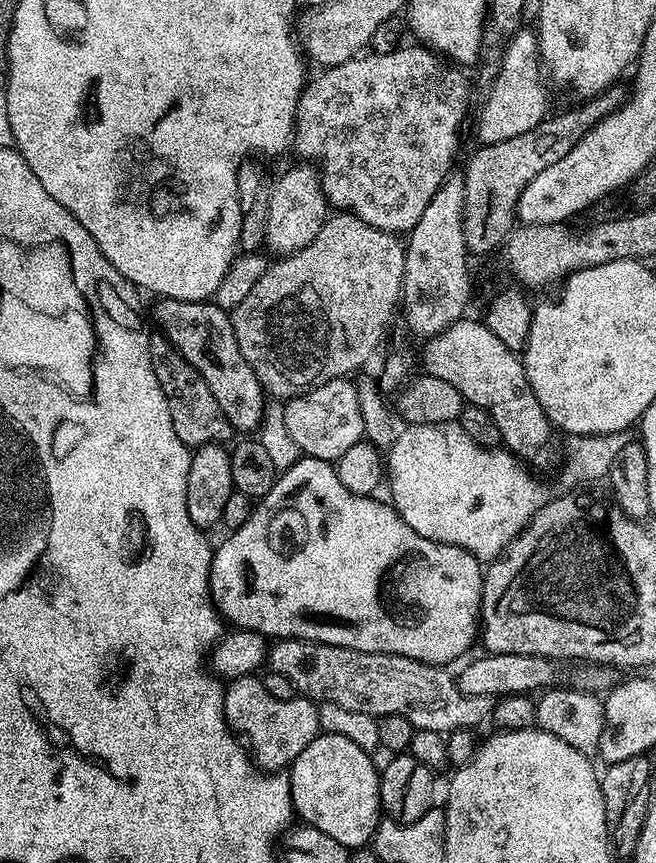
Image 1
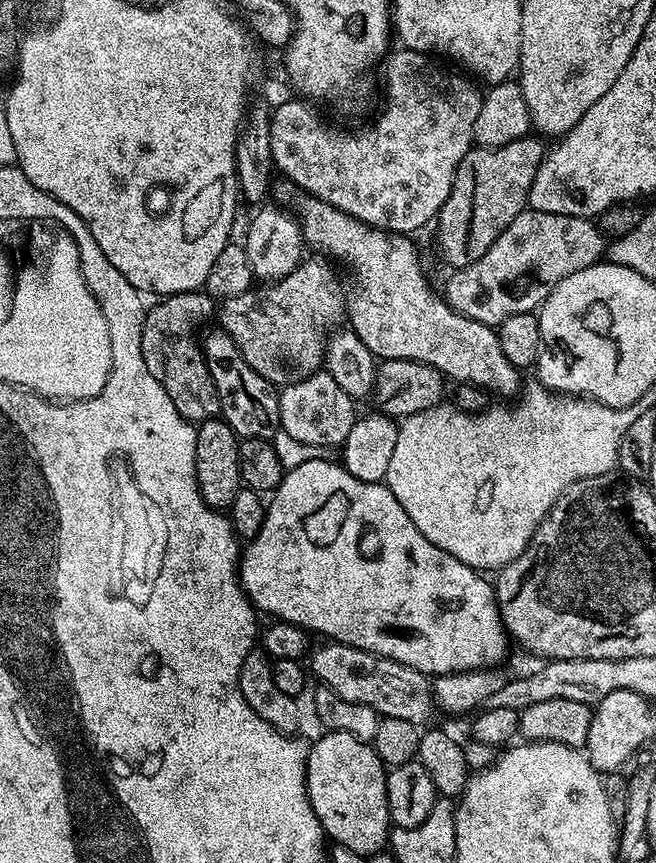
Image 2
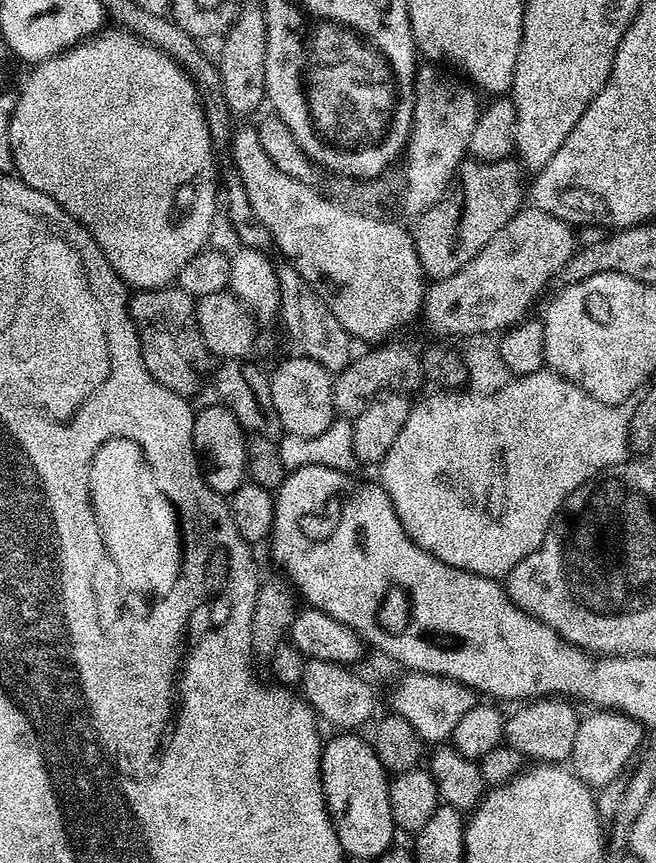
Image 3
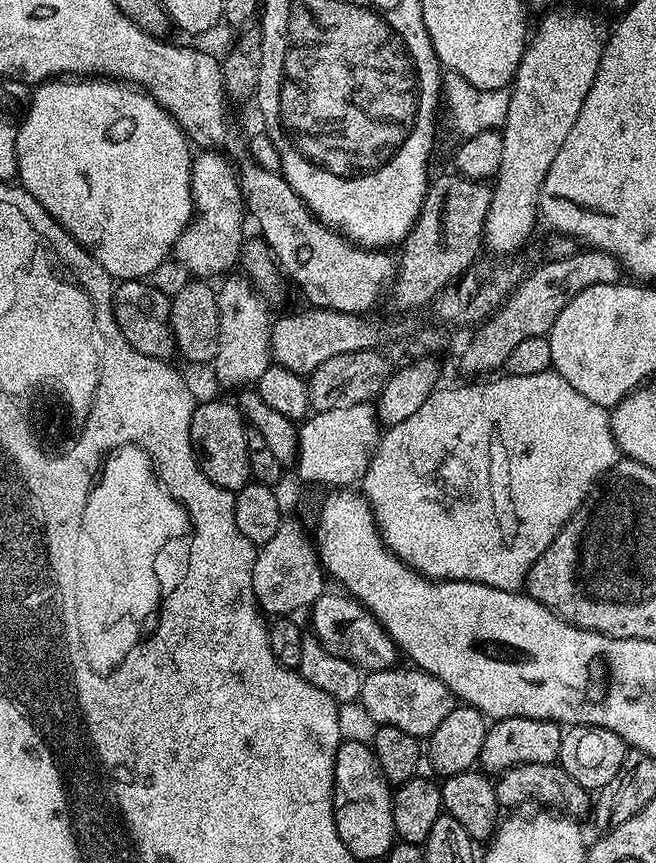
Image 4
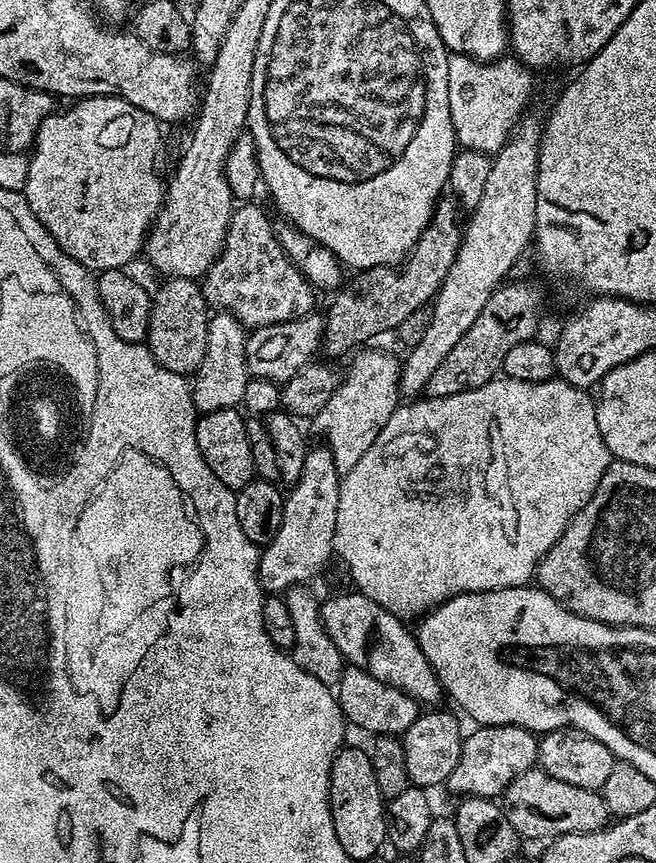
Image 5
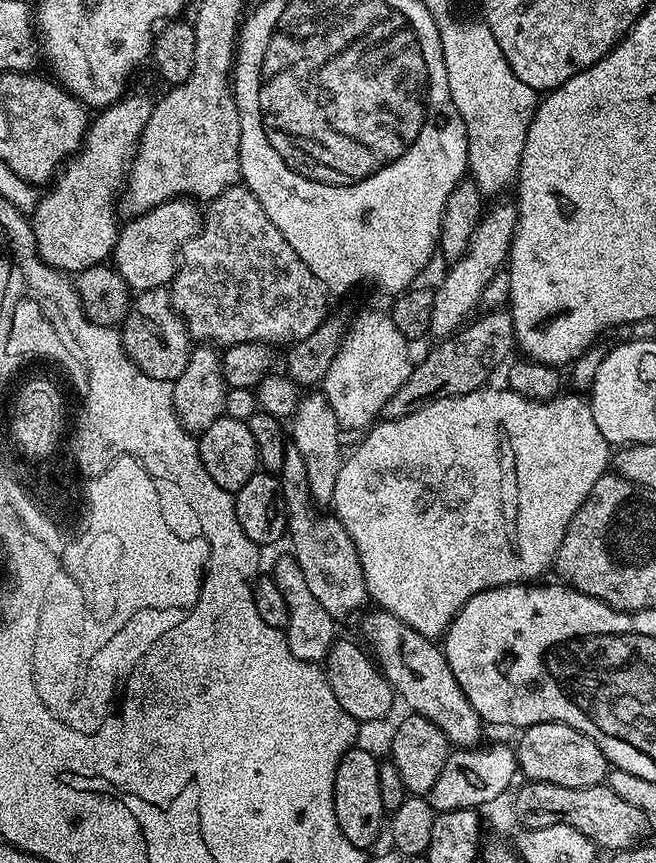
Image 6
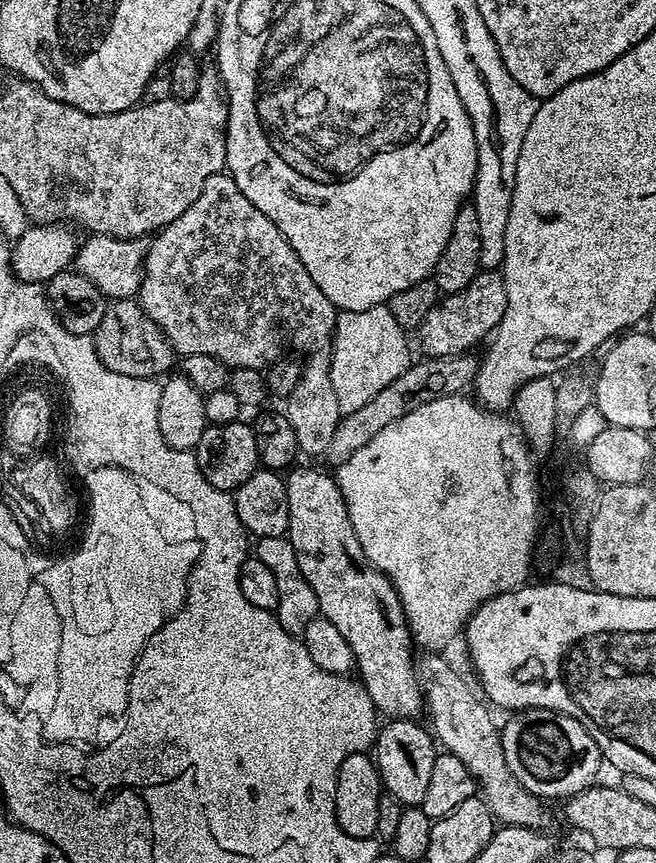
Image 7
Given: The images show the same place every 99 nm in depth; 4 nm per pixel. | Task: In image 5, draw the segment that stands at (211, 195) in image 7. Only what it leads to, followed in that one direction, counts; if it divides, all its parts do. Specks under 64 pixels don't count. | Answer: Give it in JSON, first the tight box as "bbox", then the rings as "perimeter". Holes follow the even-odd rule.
{"bbox":[202,202,342,594],"perimeter":[[[256,202],[241,203],[233,211],[224,248],[203,275],[202,289],[209,309],[228,312],[248,330],[309,315],[317,296],[311,282],[282,250],[273,221],[268,221]],[[326,446],[309,447],[306,462],[302,462],[302,474],[296,484],[287,489],[282,510],[282,526],[270,543],[263,545],[260,553],[260,587],[268,594],[283,594],[296,584],[307,585],[334,556],[336,523],[338,522],[338,498],[342,474],[334,462],[334,454]]]}

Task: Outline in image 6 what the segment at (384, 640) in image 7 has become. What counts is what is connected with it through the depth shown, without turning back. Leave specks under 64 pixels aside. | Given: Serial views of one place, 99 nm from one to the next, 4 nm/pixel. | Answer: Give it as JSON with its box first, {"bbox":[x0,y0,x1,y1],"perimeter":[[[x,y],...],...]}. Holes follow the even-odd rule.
{"bbox":[278,446,369,618],"perimeter":[[[289,446],[286,450],[286,462],[282,462],[282,470],[278,473],[280,489],[288,511],[287,535],[292,536],[296,545],[290,548],[298,566],[302,566],[302,574],[306,574],[306,583],[314,598],[322,602],[322,610],[333,618],[341,618],[355,608],[363,609],[369,603],[368,587],[362,574],[362,562],[358,558],[358,550],[350,538],[350,534],[342,526],[335,515],[319,516],[317,505],[310,494],[310,486],[306,478],[306,462],[302,462],[302,454]]]}

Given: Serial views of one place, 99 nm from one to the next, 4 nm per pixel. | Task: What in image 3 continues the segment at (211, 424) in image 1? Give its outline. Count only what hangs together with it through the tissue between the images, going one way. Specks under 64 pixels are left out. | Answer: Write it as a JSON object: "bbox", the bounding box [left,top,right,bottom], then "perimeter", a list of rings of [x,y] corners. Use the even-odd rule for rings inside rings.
{"bbox":[128,286,210,398],"perimeter":[[[177,286],[136,290],[128,301],[128,313],[140,335],[140,352],[146,370],[166,390],[192,398],[203,386],[210,363],[196,321],[196,300]]]}

